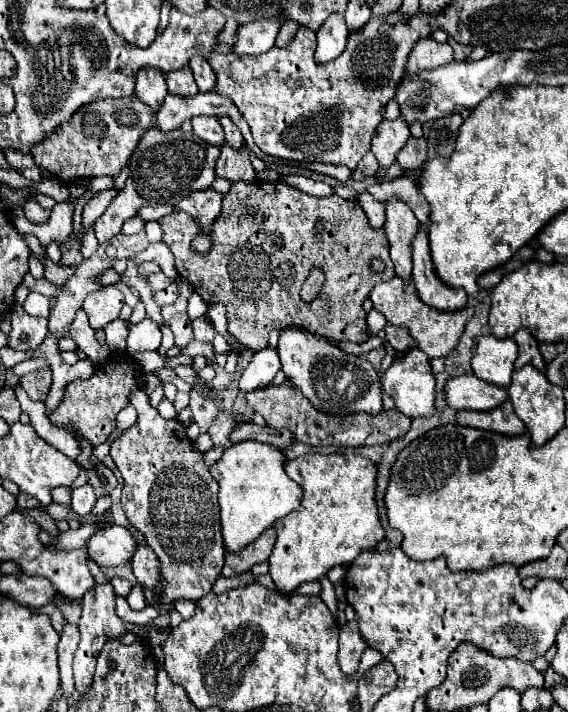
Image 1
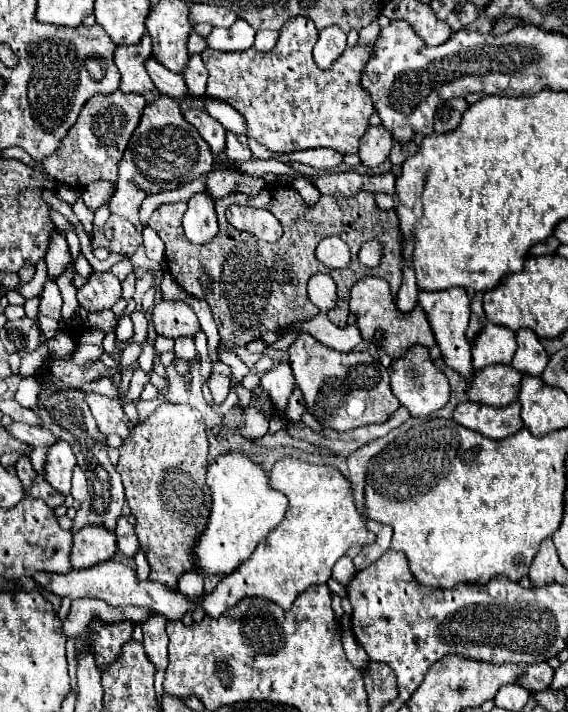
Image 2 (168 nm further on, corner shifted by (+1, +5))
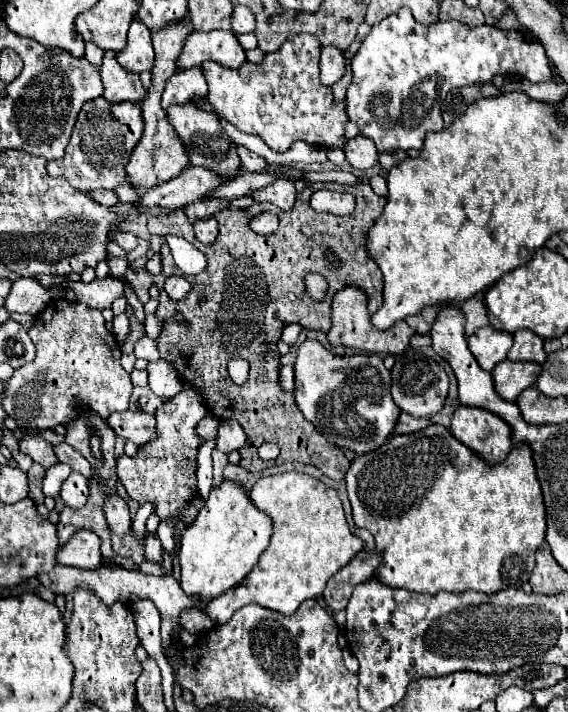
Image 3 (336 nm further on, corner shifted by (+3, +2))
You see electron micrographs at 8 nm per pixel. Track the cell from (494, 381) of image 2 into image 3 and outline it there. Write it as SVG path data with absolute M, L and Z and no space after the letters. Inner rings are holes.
M502 360L492 370L494 390L498 392L500 398L504 398L508 402L516 402L520 392L530 388L536 382L540 370L542 368L538 364L534 364L534 362Z

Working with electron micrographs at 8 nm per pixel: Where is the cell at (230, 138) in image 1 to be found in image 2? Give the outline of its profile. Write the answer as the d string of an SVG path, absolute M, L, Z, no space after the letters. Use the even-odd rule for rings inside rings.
M228 133L226 135L226 155L232 157L232 159L238 159L238 161L250 159L252 151L248 147L248 137L246 135L232 135L232 133Z

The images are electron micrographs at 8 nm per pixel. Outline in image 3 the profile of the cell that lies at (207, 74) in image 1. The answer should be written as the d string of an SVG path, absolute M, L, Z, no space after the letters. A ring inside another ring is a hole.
M188 68L176 72L166 80L166 88L162 94L162 108L166 110L168 106L174 104L178 106L192 104L196 98L206 98L206 92L208 86L200 68Z

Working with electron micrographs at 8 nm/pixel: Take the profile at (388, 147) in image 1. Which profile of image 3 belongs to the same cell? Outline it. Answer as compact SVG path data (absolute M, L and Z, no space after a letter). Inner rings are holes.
M356 136L348 140L344 154L346 154L346 162L350 162L354 168L360 168L360 170L368 170L378 162L376 144L366 136Z

